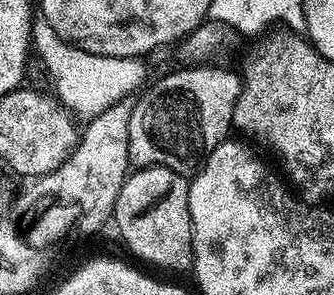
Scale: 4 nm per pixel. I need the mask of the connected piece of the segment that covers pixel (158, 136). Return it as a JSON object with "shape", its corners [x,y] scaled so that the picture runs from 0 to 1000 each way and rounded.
{"shape":[[[497,261],[479,264],[464,298],[392,373],[386,532],[407,569],[491,566],[533,593],[581,597],[620,525],[650,505],[653,488],[632,488],[623,471],[596,336],[554,295],[500,295]]]}

